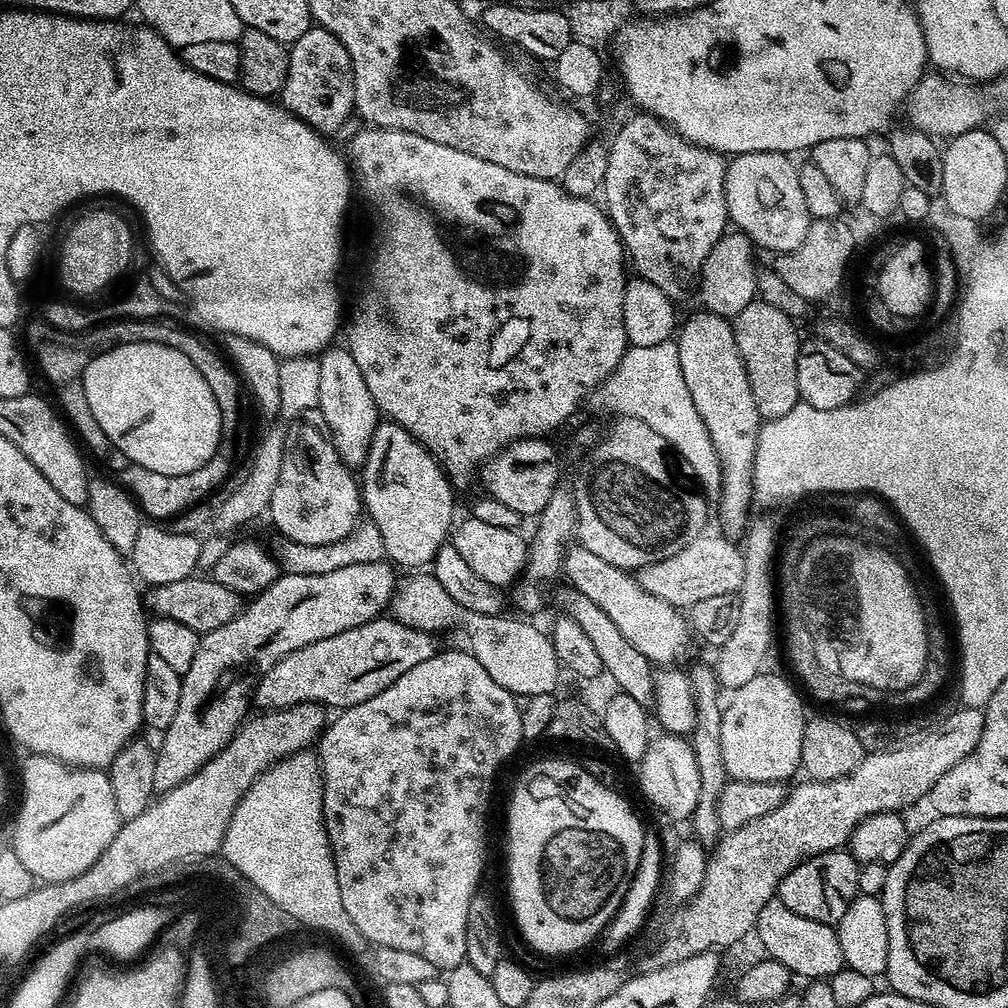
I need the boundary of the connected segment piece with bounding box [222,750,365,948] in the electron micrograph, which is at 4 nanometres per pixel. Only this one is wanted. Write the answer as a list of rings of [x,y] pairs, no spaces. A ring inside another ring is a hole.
[[[315,751],[296,752],[272,763],[238,802],[225,832],[222,856],[241,877],[248,876],[246,880],[249,885],[257,887],[275,905],[286,910],[287,914],[292,914],[297,925],[321,928],[322,931],[337,936],[346,947],[356,948],[365,943],[365,938],[354,926],[354,922],[350,922],[346,906],[342,906],[332,847],[324,829],[323,793],[324,776],[320,772],[320,757]]]

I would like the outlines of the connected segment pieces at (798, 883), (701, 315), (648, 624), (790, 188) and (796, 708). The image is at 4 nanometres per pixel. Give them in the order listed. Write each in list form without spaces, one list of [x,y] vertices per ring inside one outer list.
[[[837,850],[823,852],[804,860],[782,878],[778,889],[778,898],[794,914],[802,914],[802,918],[814,918],[814,922],[836,925],[846,914],[846,906],[854,899],[859,891],[858,874],[861,865],[853,858],[851,851]]]
[[[699,311],[685,324],[683,321],[679,329],[675,341],[678,346],[678,362],[682,366],[682,378],[686,378],[686,390],[690,390],[690,398],[706,426],[712,448],[716,451],[720,476],[720,524],[725,528],[721,529],[729,537],[736,538],[750,524],[748,507],[754,504],[753,468],[762,421],[758,406],[754,406],[750,378],[746,374],[738,342],[734,342],[731,323],[713,312]]]
[[[579,546],[569,547],[564,554],[563,575],[568,576],[567,583],[573,588],[577,588],[594,606],[599,606],[601,610],[606,610],[606,615],[610,617],[610,622],[626,634],[626,642],[634,646],[634,650],[640,651],[644,657],[652,661],[656,666],[672,666],[688,652],[688,636],[690,640],[690,625],[686,619],[685,613],[679,608],[670,606],[670,602],[662,602],[662,598],[654,598],[654,594],[646,594],[642,586],[637,582],[635,575],[631,571],[610,566],[610,562],[605,562],[603,558],[598,558],[598,554],[593,554],[591,550],[586,550]]]
[[[751,152],[750,154],[742,154],[741,156],[733,156],[728,160],[728,169],[726,170],[726,178],[724,179],[724,193],[726,194],[726,206],[728,207],[729,221],[739,231],[743,232],[757,249],[769,248],[772,254],[783,254],[794,251],[798,246],[802,246],[802,238],[806,238],[806,230],[810,223],[810,217],[806,210],[806,198],[802,194],[802,185],[798,182],[799,167],[794,163],[793,157],[783,152]]]
[[[761,671],[759,676],[750,678],[746,686],[735,689],[731,693],[732,701],[729,704],[727,701],[723,709],[722,758],[733,780],[775,784],[790,779],[800,768],[806,723],[801,693],[787,675],[775,676],[768,671]]]

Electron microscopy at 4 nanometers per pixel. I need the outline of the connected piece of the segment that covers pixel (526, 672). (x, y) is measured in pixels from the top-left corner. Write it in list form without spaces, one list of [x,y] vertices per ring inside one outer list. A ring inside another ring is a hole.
[[[459,602],[456,606],[454,629],[464,630],[468,636],[468,650],[485,667],[498,686],[510,690],[518,698],[553,693],[558,684],[562,665],[557,658],[551,637],[536,626],[516,618],[484,614]]]

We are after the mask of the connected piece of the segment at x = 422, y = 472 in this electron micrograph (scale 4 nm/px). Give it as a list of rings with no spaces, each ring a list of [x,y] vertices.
[[[381,422],[374,430],[368,458],[362,466],[363,472],[362,504],[366,509],[367,519],[378,528],[382,536],[382,542],[385,543],[385,557],[401,569],[408,568],[404,570],[420,570],[431,565],[438,550],[449,539],[454,528],[454,519],[452,520],[454,485],[448,473],[440,467],[439,460],[400,424]]]

